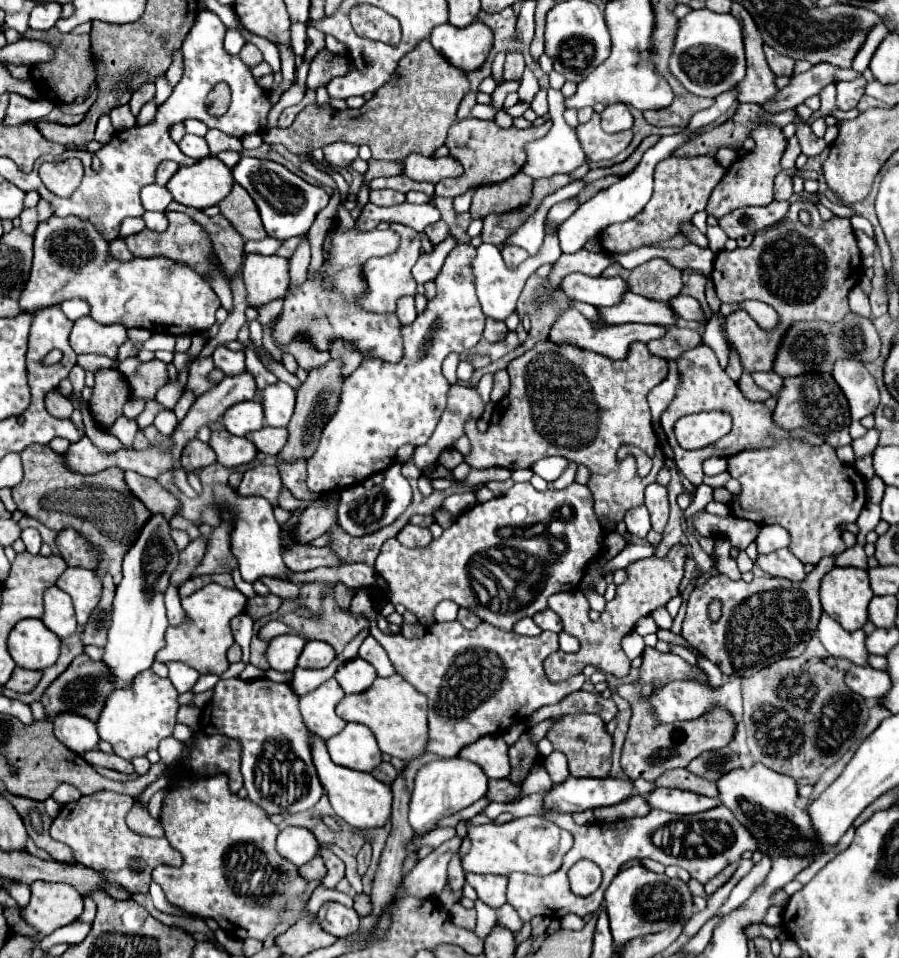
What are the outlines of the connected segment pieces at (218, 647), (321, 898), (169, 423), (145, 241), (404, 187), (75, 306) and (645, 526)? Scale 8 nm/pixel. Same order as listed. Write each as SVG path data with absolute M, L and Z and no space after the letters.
M213 583L195 591L189 597L183 597L181 605L187 615L187 621L177 627L167 629L167 633L165 633L167 647L157 653L157 661L159 663L181 661L199 673L223 675L229 669L227 649L235 641L233 633L231 633L231 619L245 611L245 603L247 603L247 597L239 589L221 587L221 585L213 585Z
M317 887L317 889L313 891L309 903L307 903L307 913L311 913L311 917L313 917L313 913L317 913L319 907L321 907L323 903L327 903L327 901L337 901L337 903L343 903L343 905L347 905L347 907L353 907L353 899L351 899L349 895L339 893L339 891L335 891L335 889Z
M163 410L157 417L155 417L155 423L153 423L163 435L171 435L177 427L177 418L173 411Z
M165 213L169 219L169 229L163 233L155 233L151 229L143 229L137 235L131 235L125 239L129 251L135 257L169 257L175 259L179 263L187 263L191 267L195 267L195 271L199 271L203 277L207 277L207 269L209 269L209 255L213 253L213 245L209 241L209 237L205 235L203 227L195 225L195 221L191 221L187 215L183 213Z
M399 175L399 177L383 177L383 179L373 179L369 183L371 189L395 189L395 191L401 191L401 193L409 193L409 191L423 191L427 193L429 197L433 195L433 185L431 183L417 183L417 181L411 181L409 177L405 175Z
M79 297L77 299L69 299L69 301L63 301L61 303L61 309L63 309L63 313L71 321L77 321L77 319L89 315L89 303L85 299L79 299Z
M641 505L641 507L633 507L625 513L625 525L627 525L627 531L635 537L645 537L651 529L651 521L649 521L649 513L647 513L647 507Z

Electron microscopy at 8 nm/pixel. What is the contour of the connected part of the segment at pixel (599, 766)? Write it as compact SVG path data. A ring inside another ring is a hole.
M565 715L559 717L553 727L547 731L547 739L551 741L555 751L567 755L569 773L573 777L607 777L611 769L611 747L613 737L605 731L603 721L595 715Z

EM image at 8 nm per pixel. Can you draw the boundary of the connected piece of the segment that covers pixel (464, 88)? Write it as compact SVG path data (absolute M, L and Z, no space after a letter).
M423 39L413 51L409 51L401 61L399 61L399 71L391 77L391 81L387 81L387 85L383 85L361 109L343 109L343 111L319 111L315 105L305 107L295 123L287 129L269 129L263 135L265 143L281 143L285 145L291 153L297 155L305 155L309 149L317 149L317 147L325 147L337 141L343 143L353 143L353 145L369 145L373 151L373 159L381 159L381 161L401 161L411 153L423 155L423 157L433 157L433 153L445 143L447 139L447 131L449 127L455 123L455 113L457 107L463 99L463 95L469 91L469 81L467 75L463 71L459 71L457 67L453 67L443 55L439 55L427 39Z

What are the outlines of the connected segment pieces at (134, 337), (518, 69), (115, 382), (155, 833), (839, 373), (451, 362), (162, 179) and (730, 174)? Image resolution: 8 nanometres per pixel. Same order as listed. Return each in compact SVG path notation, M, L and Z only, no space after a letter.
M133 327L127 330L127 334L128 338L135 344L135 348L130 353L130 357L134 357L138 354L139 346L151 337L152 331L141 327Z
M511 51L507 53L505 69L503 69L503 79L521 79L525 69L525 59L521 51Z
M101 369L95 373L95 387L89 411L99 429L111 427L123 413L125 401L131 397L129 383L117 369Z
M133 797L135 803L131 807L131 811L127 813L127 825L131 831L139 833L139 835L149 835L149 837L163 837L163 827L159 823L159 819L151 817L147 807L141 805L139 797Z
M839 359L833 365L833 377L841 385L849 405L851 417L863 419L871 415L879 405L879 389L873 375L861 361L853 359Z
M451 353L445 361L443 361L443 375L449 383L457 383L457 365L459 365L459 355L457 353Z
M163 161L159 167L157 167L157 179L155 179L155 183L157 185L167 185L167 181L171 179L171 175L175 173L179 169L179 165L175 165L173 161Z
M761 125L761 127L755 127L749 137L755 141L755 147L749 153L737 157L737 161L731 165L731 169L727 169L725 177L719 181L719 185L715 187L715 191L711 193L711 199L707 203L707 213L717 219L721 219L723 215L727 215L735 209L741 209L741 207L769 205L773 201L773 179L781 171L779 161L787 147L783 127Z

